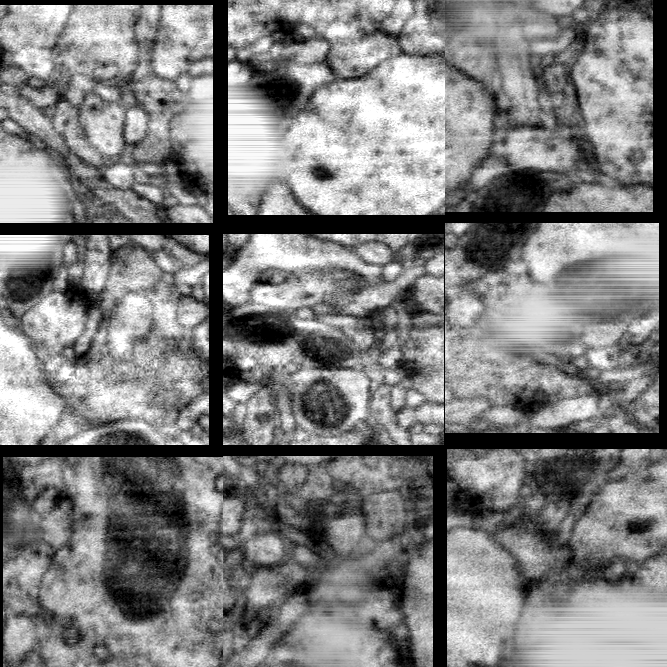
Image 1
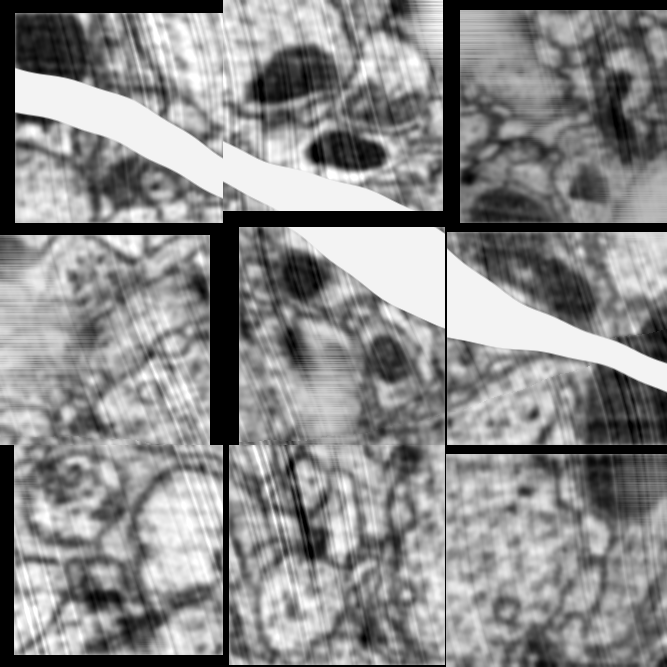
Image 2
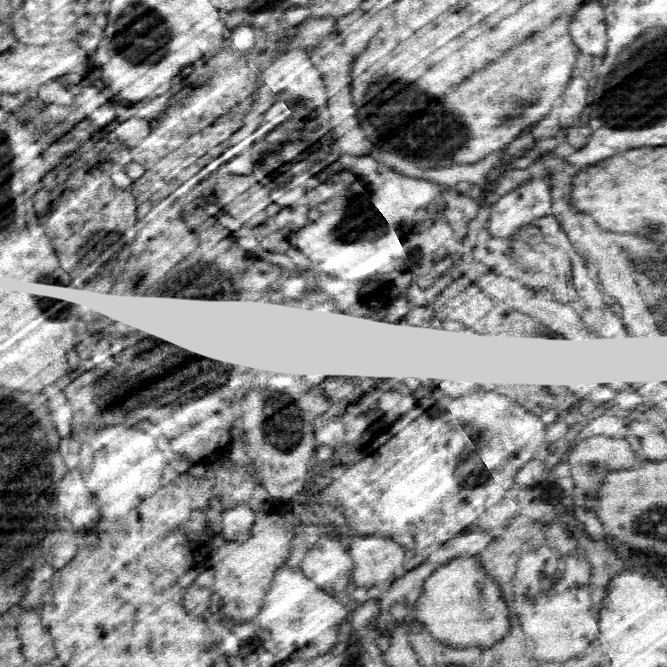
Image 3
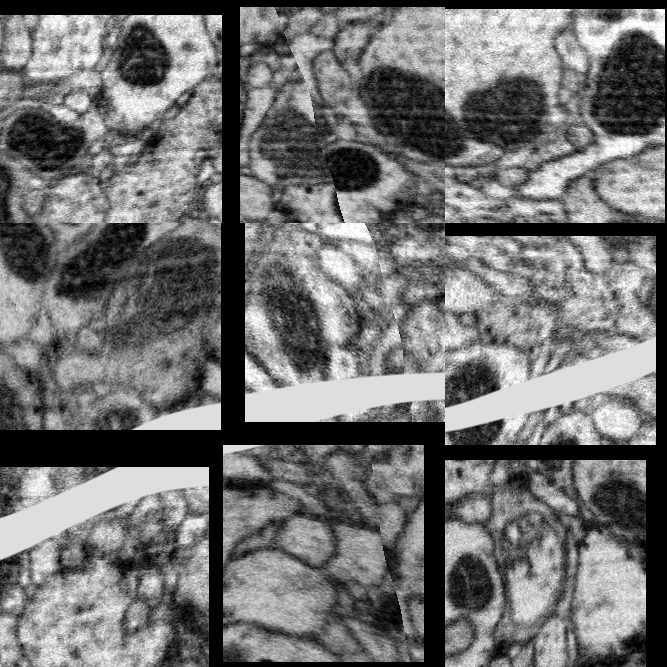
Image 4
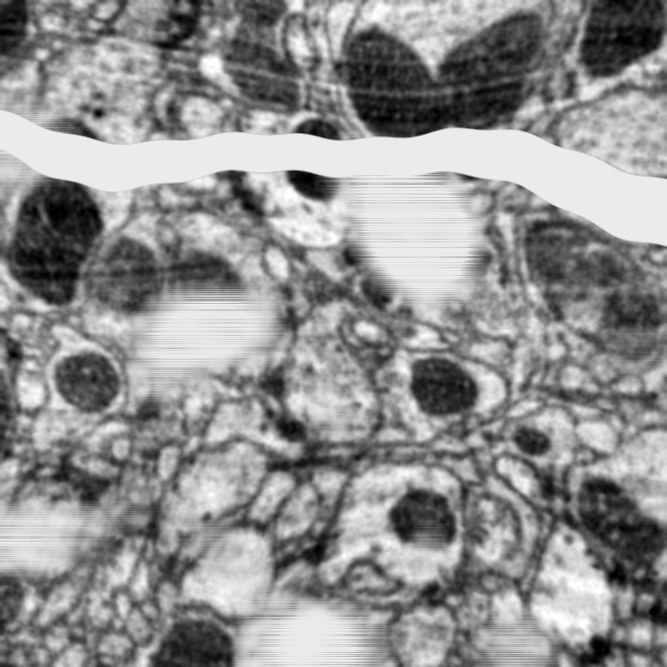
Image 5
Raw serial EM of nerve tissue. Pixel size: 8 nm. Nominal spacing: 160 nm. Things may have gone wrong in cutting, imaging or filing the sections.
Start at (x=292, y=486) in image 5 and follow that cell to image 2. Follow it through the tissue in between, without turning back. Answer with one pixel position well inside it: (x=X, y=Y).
(x=308, y=480)

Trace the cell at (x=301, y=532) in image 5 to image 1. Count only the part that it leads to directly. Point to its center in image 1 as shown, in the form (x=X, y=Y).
(x=383, y=514)

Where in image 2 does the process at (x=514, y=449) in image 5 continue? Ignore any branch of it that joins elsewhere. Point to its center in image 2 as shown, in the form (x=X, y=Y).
(x=33, y=423)

